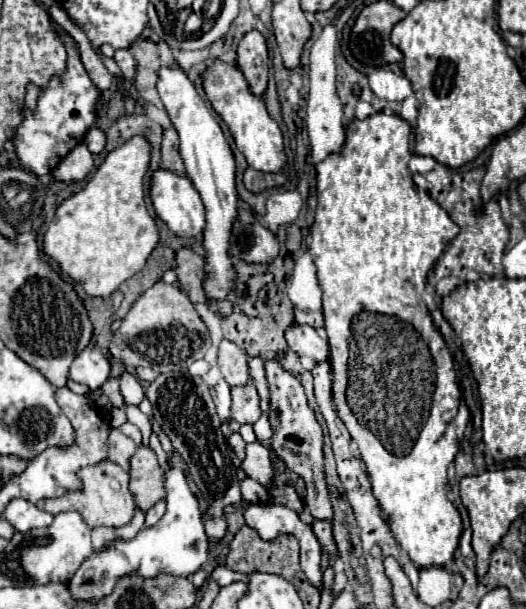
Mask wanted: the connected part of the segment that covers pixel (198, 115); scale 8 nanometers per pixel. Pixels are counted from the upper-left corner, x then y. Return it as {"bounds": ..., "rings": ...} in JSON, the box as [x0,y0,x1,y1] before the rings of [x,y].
{"bounds":[157,66,237,316],"rings":[[[161,66],[159,80],[157,80],[157,92],[161,96],[161,102],[179,134],[179,152],[185,166],[185,172],[189,180],[193,182],[195,190],[199,192],[205,210],[207,210],[207,224],[203,230],[203,246],[207,250],[207,264],[205,274],[207,280],[203,282],[203,288],[207,296],[211,298],[211,306],[217,308],[219,316],[225,316],[231,312],[231,302],[225,300],[225,296],[235,286],[235,270],[233,262],[229,258],[229,236],[231,226],[237,218],[237,190],[235,190],[235,160],[231,154],[231,148],[223,136],[221,126],[211,116],[207,104],[197,94],[193,82],[187,78],[185,70],[175,66]]]}

